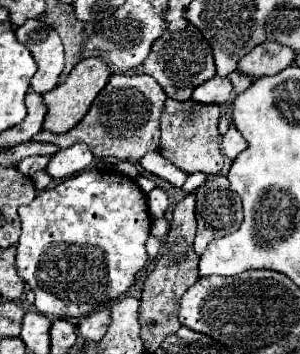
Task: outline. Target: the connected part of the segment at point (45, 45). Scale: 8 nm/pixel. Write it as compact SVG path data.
M30 19L16 29L16 39L26 45L38 65L32 77L32 89L40 95L58 85L58 77L64 69L64 45L54 27L44 21Z

